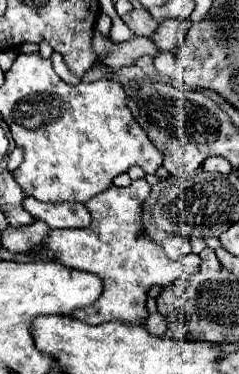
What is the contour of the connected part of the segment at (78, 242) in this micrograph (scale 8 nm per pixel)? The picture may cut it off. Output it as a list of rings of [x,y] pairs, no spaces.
[[[137,179],[137,181],[131,181],[129,187],[109,187],[107,191],[99,193],[97,197],[89,199],[85,203],[85,207],[89,209],[91,213],[91,227],[85,229],[50,229],[49,237],[45,239],[43,245],[35,247],[37,251],[41,247],[47,247],[63,265],[71,267],[71,269],[79,269],[79,271],[89,271],[89,273],[95,273],[101,277],[103,281],[103,295],[99,297],[99,301],[87,309],[79,309],[79,311],[73,311],[71,315],[85,321],[85,323],[91,323],[91,325],[99,325],[99,323],[107,323],[107,321],[123,321],[123,323],[143,323],[147,319],[147,309],[145,309],[145,303],[147,303],[147,291],[149,287],[153,285],[171,285],[173,281],[185,277],[185,269],[179,261],[173,261],[165,255],[163,247],[159,243],[155,243],[147,231],[143,229],[141,225],[141,203],[147,199],[151,191],[151,185],[145,181],[145,179]]]

